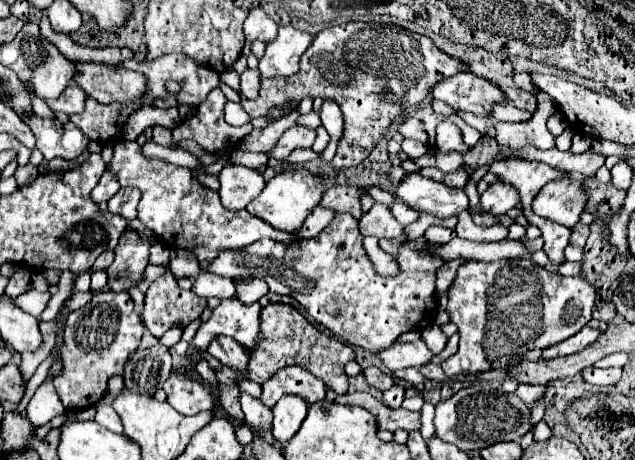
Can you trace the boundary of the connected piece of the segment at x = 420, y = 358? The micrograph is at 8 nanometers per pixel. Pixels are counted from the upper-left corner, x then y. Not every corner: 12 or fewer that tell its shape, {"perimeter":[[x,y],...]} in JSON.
{"perimeter":[[419,338],[379,352],[395,372],[421,368],[437,358]]}

